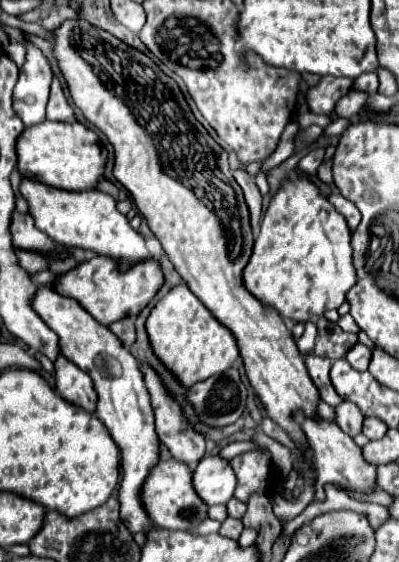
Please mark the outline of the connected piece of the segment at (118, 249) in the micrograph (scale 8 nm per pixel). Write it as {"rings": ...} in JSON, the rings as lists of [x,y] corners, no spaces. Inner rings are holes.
{"rings":[[[23,178],[19,184],[19,192],[29,204],[29,214],[33,216],[35,226],[57,244],[71,248],[89,248],[99,254],[113,256],[121,260],[123,270],[127,270],[139,260],[149,258],[145,238],[129,226],[127,216],[117,210],[113,196],[101,190],[67,192],[53,186],[45,186],[33,178]]]}

